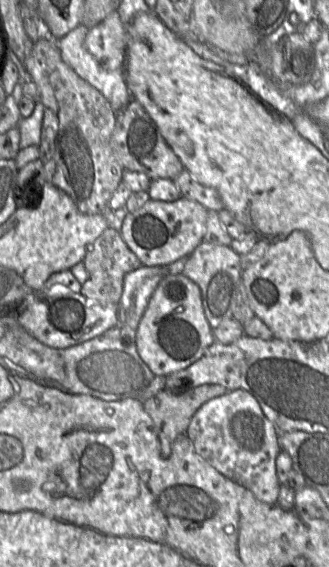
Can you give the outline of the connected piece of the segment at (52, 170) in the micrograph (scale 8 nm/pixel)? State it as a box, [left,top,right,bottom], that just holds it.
[23,38,124,214]

